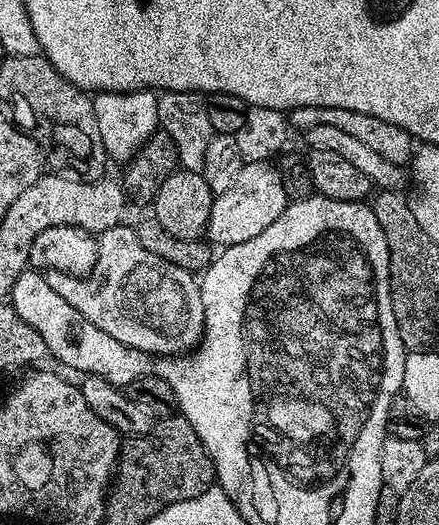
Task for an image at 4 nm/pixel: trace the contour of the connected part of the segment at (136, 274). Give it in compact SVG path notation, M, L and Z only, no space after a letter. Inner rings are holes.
M119 223L108 231L97 234L98 254L96 263L89 273L78 276L66 273L63 269L53 267L45 270L44 276L48 287L66 300L88 323L100 327L100 331L108 331L116 343L124 343L136 351L149 353L154 357L172 357L186 355L201 342L202 330L206 328L204 319L204 303L202 291L195 274L184 271L184 267L176 267L172 263L164 263L152 251L147 251L140 244L137 228L133 224Z

